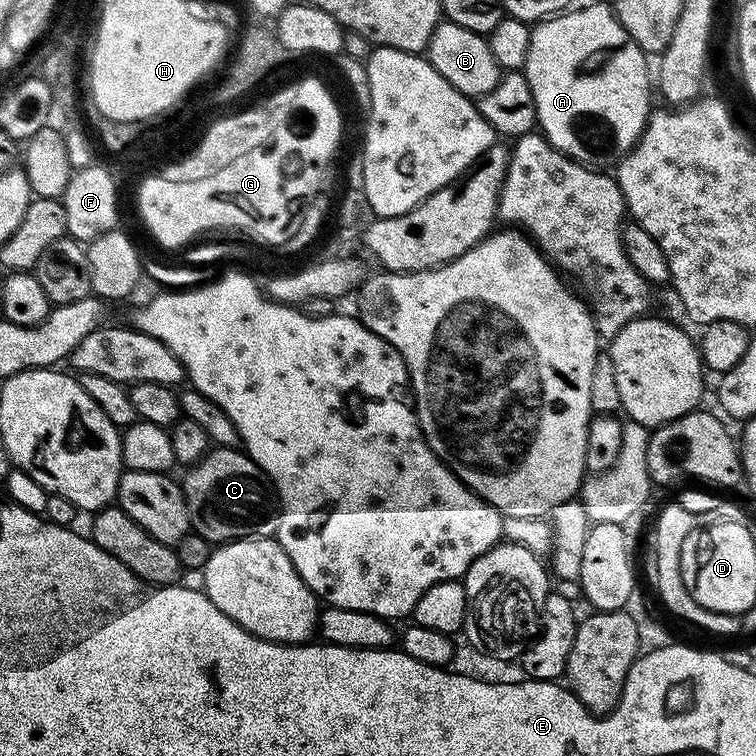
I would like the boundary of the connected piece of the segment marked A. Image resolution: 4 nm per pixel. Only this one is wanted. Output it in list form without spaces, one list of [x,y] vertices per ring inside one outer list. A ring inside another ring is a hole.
[[[607,3],[574,8],[549,16],[532,28],[530,50],[522,71],[534,94],[536,123],[544,139],[571,160],[604,170],[634,147],[648,124],[648,64],[644,61],[647,60],[645,52],[626,34],[622,22]]]

